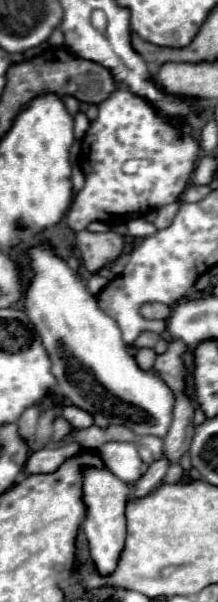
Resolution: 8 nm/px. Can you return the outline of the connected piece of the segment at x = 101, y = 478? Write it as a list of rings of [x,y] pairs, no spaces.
[[[85,469],[83,473],[83,501],[87,505],[87,517],[83,531],[89,541],[89,559],[99,575],[111,575],[117,569],[117,561],[125,547],[125,505],[131,495],[127,483],[117,479],[109,469]]]

